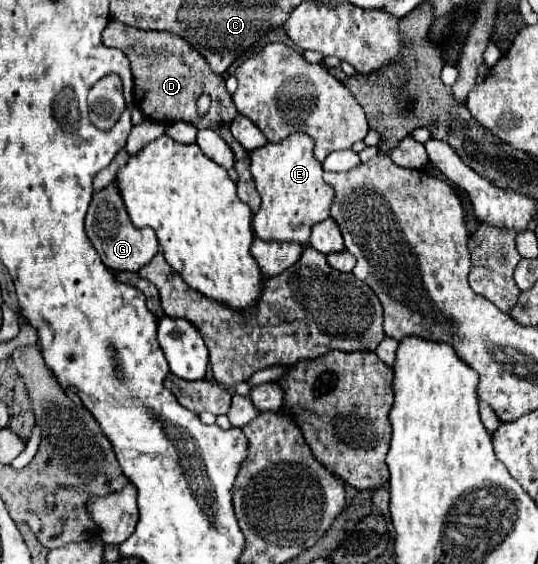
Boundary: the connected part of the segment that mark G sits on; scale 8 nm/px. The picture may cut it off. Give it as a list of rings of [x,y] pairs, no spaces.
[[[111,182],[109,186],[93,194],[89,212],[85,216],[85,232],[91,244],[95,246],[95,250],[99,252],[103,264],[115,272],[139,272],[159,252],[159,244],[151,228],[135,230],[135,226],[131,226],[131,220],[123,206],[123,198],[119,194],[117,182]]]

